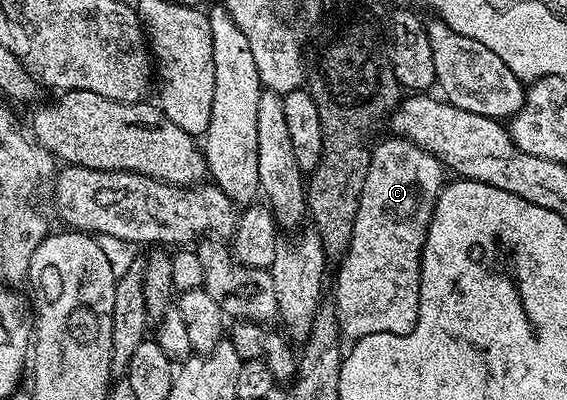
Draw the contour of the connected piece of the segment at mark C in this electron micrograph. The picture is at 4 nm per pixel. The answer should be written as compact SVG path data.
M389 136L386 142L372 147L367 180L363 180L363 192L353 221L351 244L345 257L340 259L341 271L337 274L335 305L341 333L346 339L356 340L372 334L410 334L415 328L419 316L421 253L425 247L425 234L446 182L447 171L441 161L406 138Z

